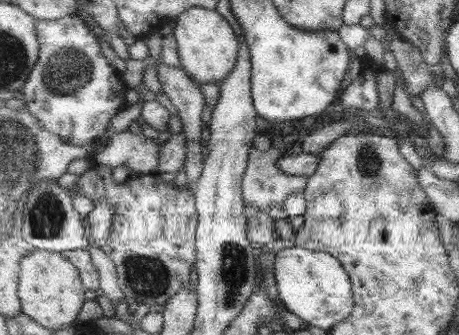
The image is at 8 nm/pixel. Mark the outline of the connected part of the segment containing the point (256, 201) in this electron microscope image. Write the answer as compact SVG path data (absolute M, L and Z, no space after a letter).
M253 147L250 152L249 167L243 183L243 196L245 204L256 205L262 211L268 211L270 207L279 208L289 199L290 195L304 193L309 183L306 176L288 176L278 168L278 160L282 159L284 151L276 147L260 151Z

